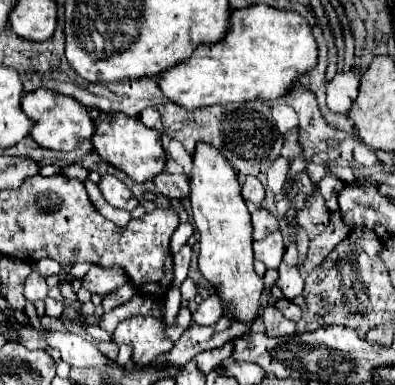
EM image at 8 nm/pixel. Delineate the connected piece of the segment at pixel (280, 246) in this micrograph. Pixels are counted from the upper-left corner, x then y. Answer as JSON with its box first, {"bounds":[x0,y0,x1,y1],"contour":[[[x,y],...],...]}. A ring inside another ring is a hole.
{"bounds":[254,232,284,268],"contour":[[[274,232],[258,242],[254,242],[254,256],[266,264],[266,268],[278,268],[284,256],[284,238],[280,232]]]}

